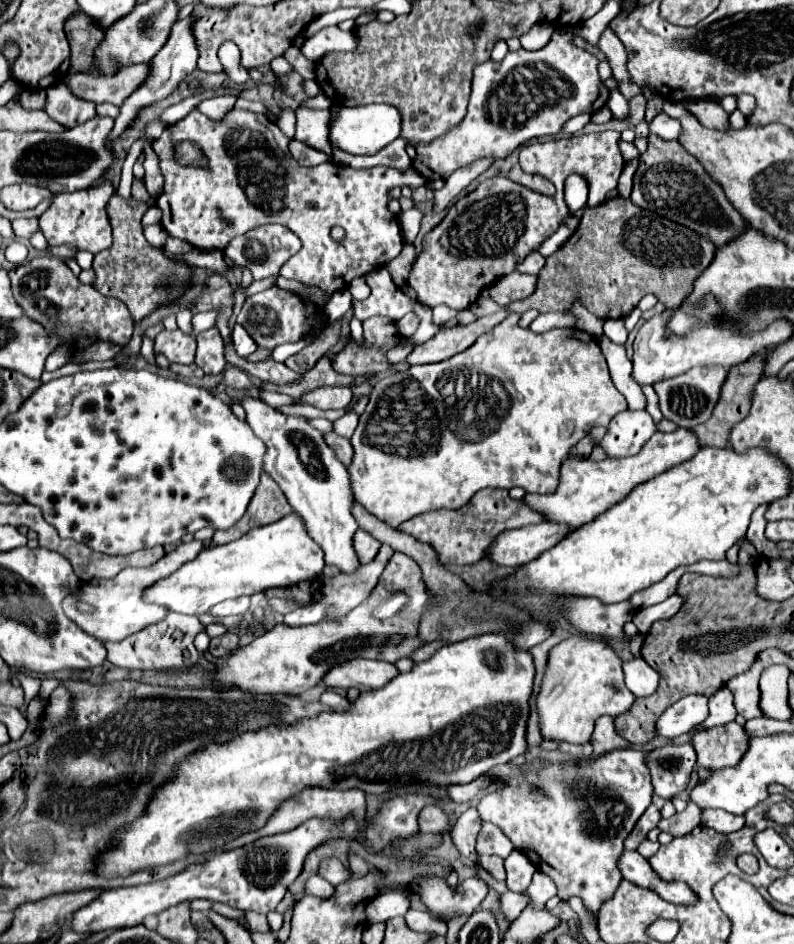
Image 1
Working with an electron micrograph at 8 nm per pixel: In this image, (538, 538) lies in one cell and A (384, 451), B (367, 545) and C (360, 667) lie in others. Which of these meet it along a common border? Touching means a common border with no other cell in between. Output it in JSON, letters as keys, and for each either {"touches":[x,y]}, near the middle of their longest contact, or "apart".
{"A":"apart","B":"apart","C":"apart"}

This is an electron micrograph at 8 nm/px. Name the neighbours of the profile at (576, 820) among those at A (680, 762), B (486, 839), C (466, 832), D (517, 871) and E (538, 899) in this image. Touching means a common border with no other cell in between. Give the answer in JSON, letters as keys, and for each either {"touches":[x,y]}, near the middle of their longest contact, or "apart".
{"A":{"touches":[650,772]},"B":{"touches":[501,830]},"C":{"touches":[478,812]},"D":{"touches":[527,857]},"E":{"touches":[551,878]}}

